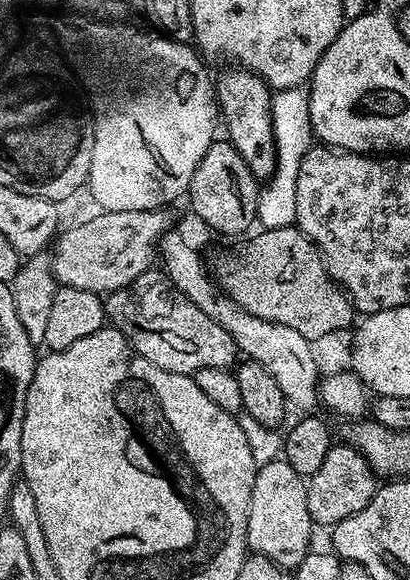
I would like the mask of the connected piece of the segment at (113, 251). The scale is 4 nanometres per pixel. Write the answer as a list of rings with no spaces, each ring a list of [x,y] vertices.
[[[167,208],[103,210],[65,232],[63,230],[53,242],[54,251],[50,253],[57,284],[99,295],[124,288],[155,264],[160,242],[173,226],[169,213]]]

